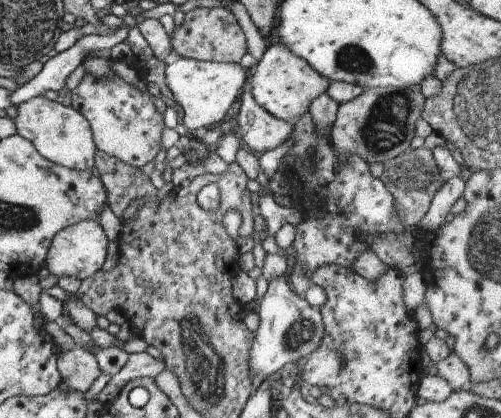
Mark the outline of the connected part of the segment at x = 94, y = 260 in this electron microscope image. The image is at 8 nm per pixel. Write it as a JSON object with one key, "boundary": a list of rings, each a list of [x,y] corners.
{"boundary":[[[80,221],[76,225],[60,229],[52,237],[43,265],[48,273],[55,277],[74,277],[74,279],[83,280],[100,270],[106,256],[107,244],[107,237],[100,224],[95,221]]]}

